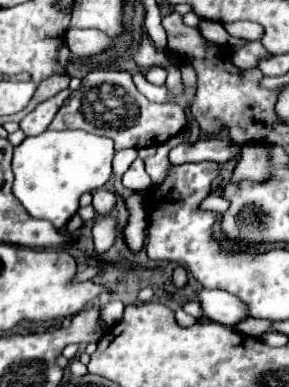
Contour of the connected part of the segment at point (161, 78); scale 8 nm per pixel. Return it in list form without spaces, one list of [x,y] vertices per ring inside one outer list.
[[[151,67],[151,69],[145,73],[145,77],[147,77],[147,81],[151,81],[151,83],[155,83],[155,85],[163,85],[166,82],[167,72],[165,69],[161,69],[161,67]]]

